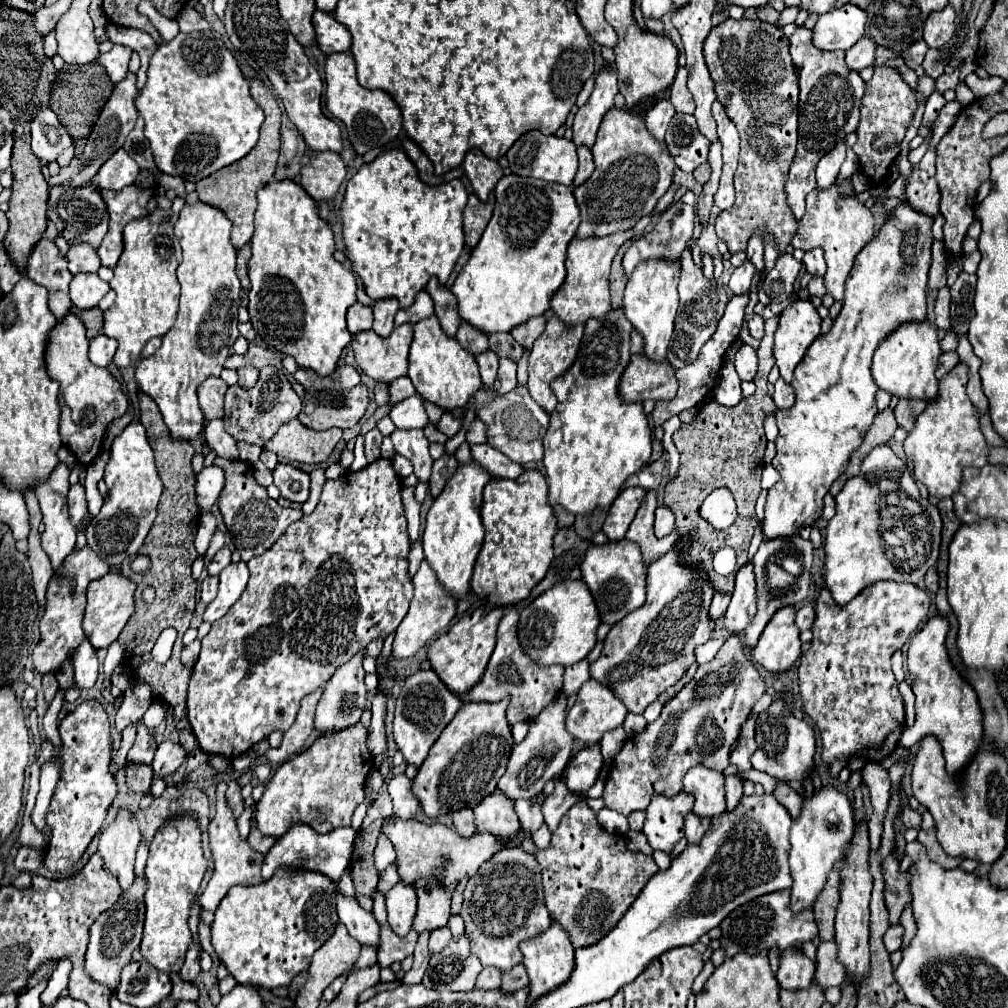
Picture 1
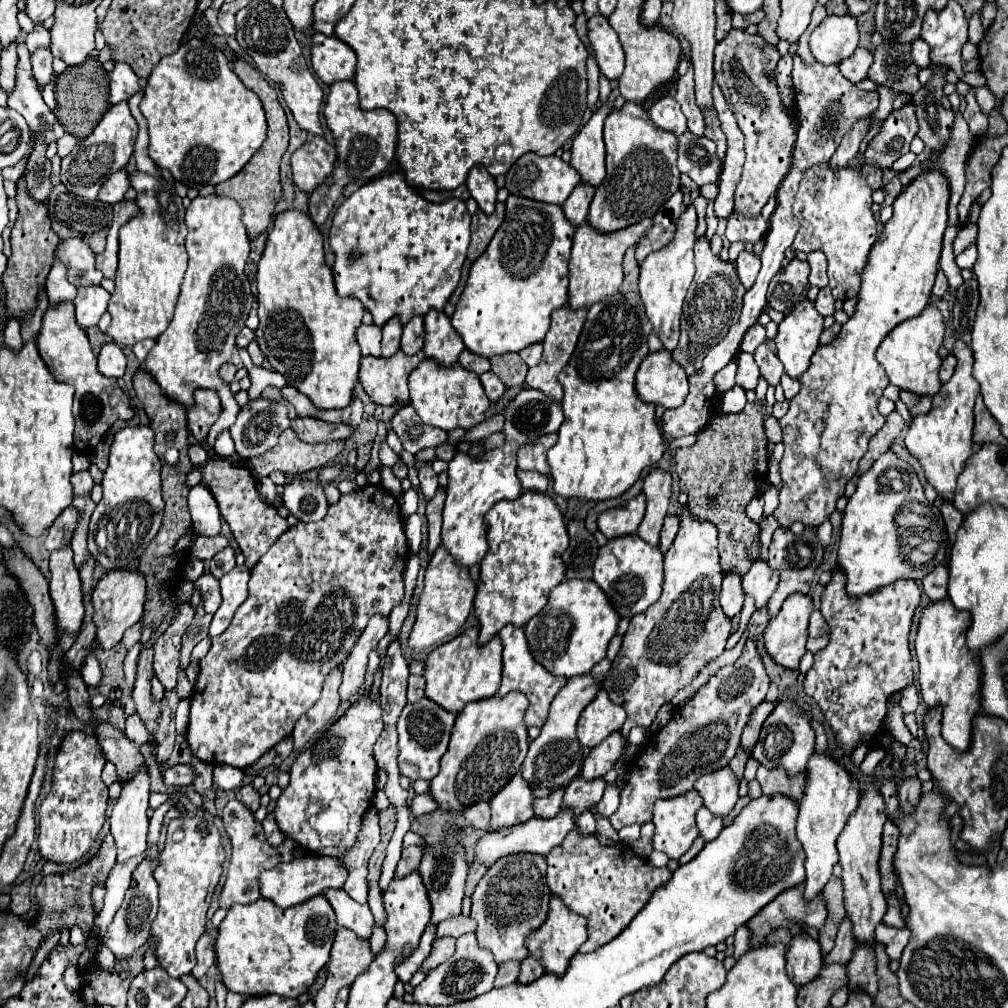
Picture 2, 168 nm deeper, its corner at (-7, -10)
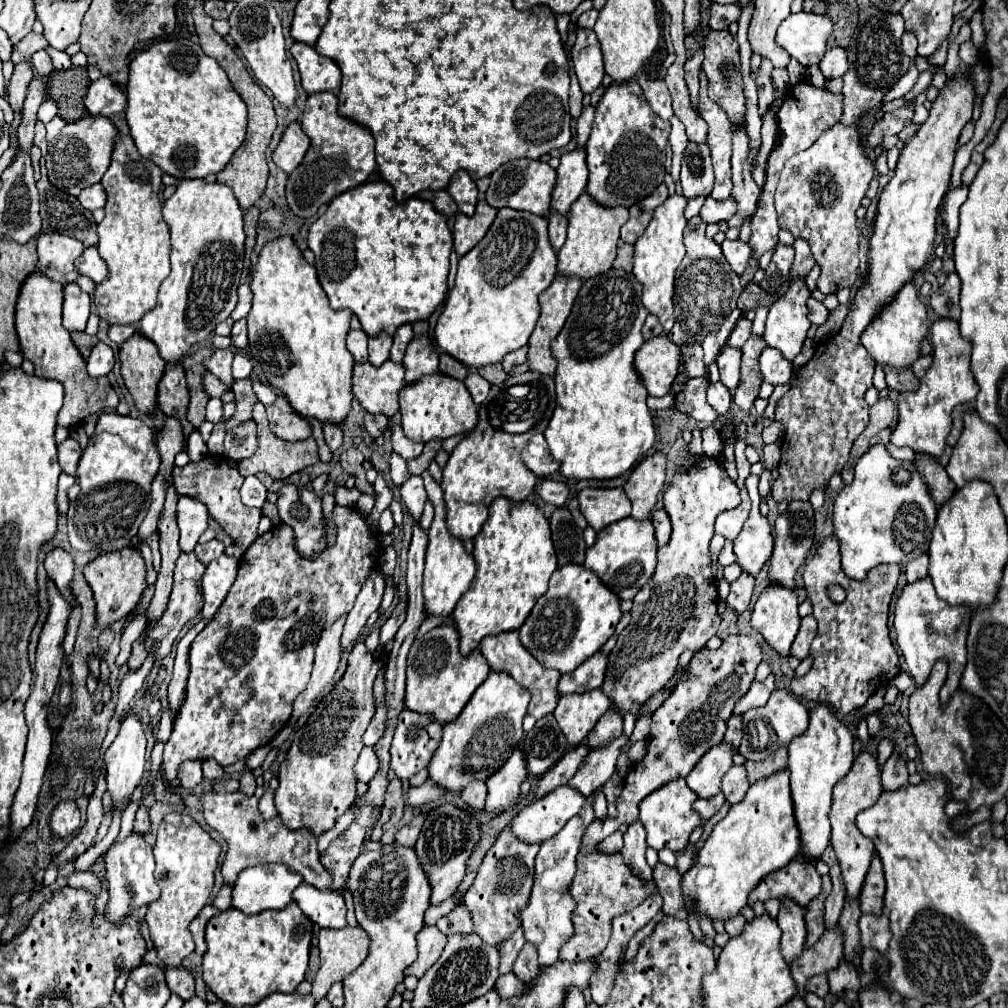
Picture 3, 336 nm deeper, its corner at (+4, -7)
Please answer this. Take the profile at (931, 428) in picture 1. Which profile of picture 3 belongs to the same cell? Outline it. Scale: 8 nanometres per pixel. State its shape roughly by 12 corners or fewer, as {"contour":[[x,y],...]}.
{"contour":[[957,321],[931,325],[933,363],[897,399],[893,445],[939,457],[979,385]]}

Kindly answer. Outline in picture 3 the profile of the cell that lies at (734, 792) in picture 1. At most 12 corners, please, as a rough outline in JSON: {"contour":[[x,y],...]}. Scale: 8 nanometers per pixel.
{"contour":[[731,715],[727,721],[725,739],[741,743],[741,715]]}

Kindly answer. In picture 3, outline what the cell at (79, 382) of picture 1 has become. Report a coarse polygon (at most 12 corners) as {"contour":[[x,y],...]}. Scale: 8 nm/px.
{"contour":[[35,271],[15,307],[23,357],[63,383],[57,425],[115,409],[61,325],[63,285]]}

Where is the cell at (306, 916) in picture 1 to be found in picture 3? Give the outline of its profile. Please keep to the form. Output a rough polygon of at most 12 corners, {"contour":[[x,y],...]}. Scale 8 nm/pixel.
{"contour":[[291,903],[207,925],[205,985],[229,1007],[293,993],[313,923]]}

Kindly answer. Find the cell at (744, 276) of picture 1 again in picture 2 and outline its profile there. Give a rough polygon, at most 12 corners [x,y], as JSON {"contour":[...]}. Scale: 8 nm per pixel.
{"contour":[[742,252],[736,260],[738,278],[746,290],[760,272],[760,258]]}

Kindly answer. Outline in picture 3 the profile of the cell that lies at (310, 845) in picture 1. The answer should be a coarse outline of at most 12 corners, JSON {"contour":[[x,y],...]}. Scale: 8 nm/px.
{"contour":[[285,865],[239,873],[231,907],[285,909],[303,881]]}

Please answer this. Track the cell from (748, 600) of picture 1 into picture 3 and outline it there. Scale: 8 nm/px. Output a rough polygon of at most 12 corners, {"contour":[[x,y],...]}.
{"contour":[[759,477],[745,488],[751,513],[735,539],[741,569],[757,575],[773,551],[767,517],[761,515]]}

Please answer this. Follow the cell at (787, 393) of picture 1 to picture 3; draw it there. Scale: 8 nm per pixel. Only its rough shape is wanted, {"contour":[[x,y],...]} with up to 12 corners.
{"contour":[[765,347],[761,373],[771,385],[791,379],[793,365],[779,351]]}

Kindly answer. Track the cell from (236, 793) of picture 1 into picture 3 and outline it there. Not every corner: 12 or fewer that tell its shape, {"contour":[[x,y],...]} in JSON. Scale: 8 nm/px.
{"contour":[[245,771],[239,777],[245,795],[255,793],[255,775]]}

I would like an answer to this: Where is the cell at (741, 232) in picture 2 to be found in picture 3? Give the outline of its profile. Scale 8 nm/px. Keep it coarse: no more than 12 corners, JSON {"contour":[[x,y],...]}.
{"contour":[[743,127],[733,129],[733,197],[729,227],[751,217],[761,189],[751,177]]}

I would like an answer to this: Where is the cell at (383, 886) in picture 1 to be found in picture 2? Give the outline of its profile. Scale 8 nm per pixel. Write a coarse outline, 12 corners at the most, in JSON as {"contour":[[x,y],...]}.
{"contour":[[418,846],[404,848],[396,878],[416,872],[422,854]]}

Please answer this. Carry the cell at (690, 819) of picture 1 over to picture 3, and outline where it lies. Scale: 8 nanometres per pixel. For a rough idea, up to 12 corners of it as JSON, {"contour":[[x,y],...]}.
{"contour":[[723,793],[709,799],[697,799],[693,809],[703,821],[721,809]]}

